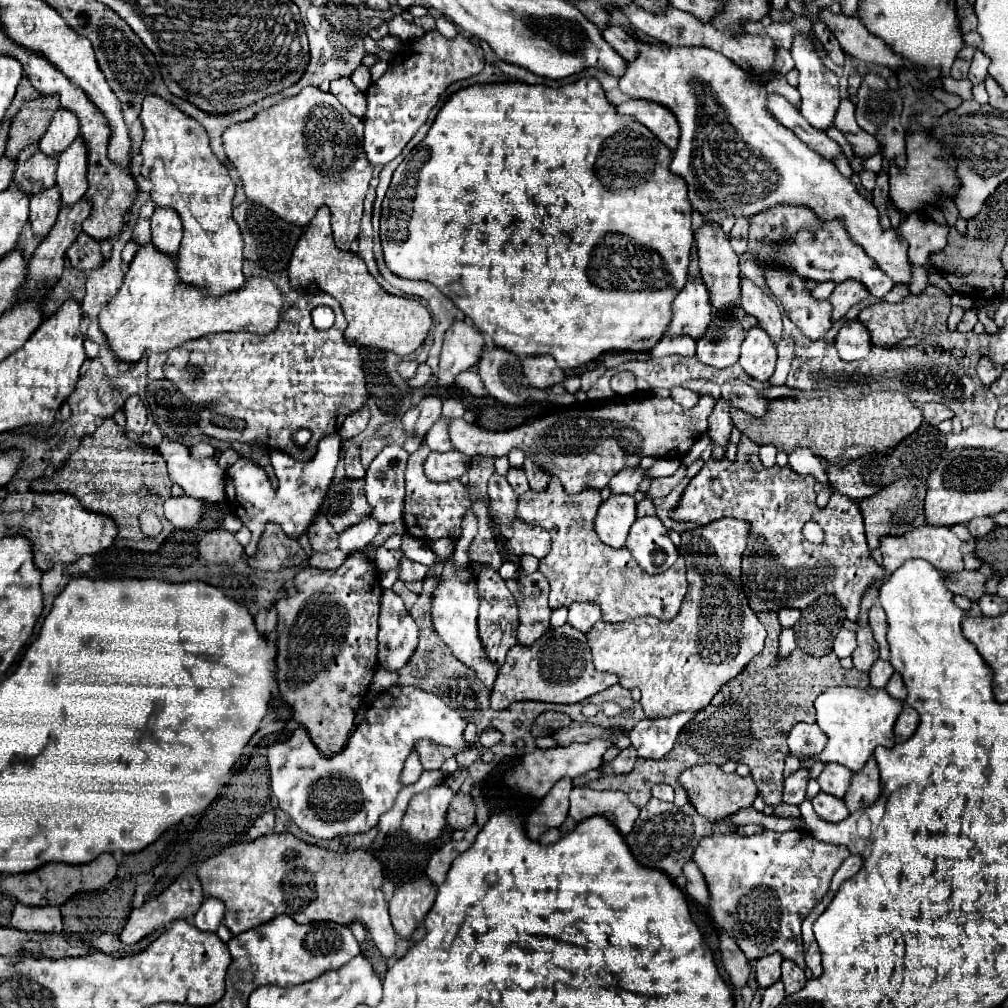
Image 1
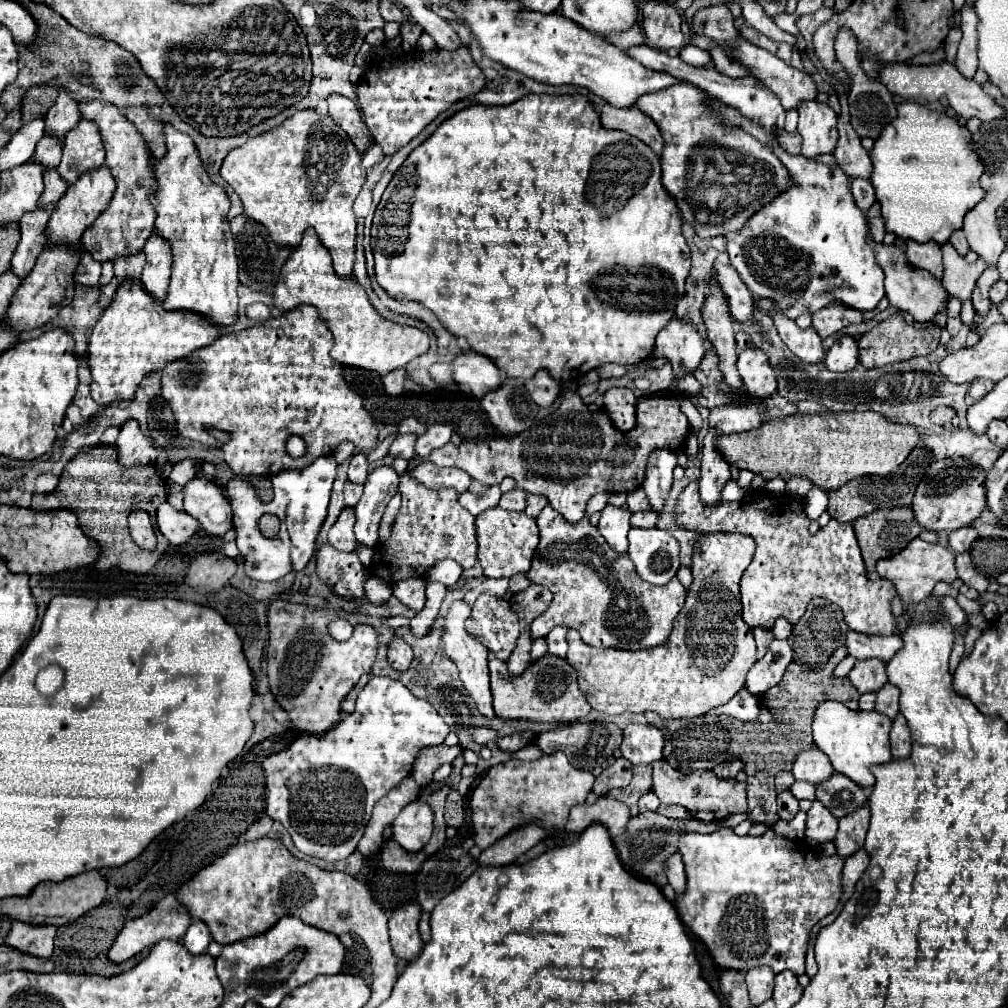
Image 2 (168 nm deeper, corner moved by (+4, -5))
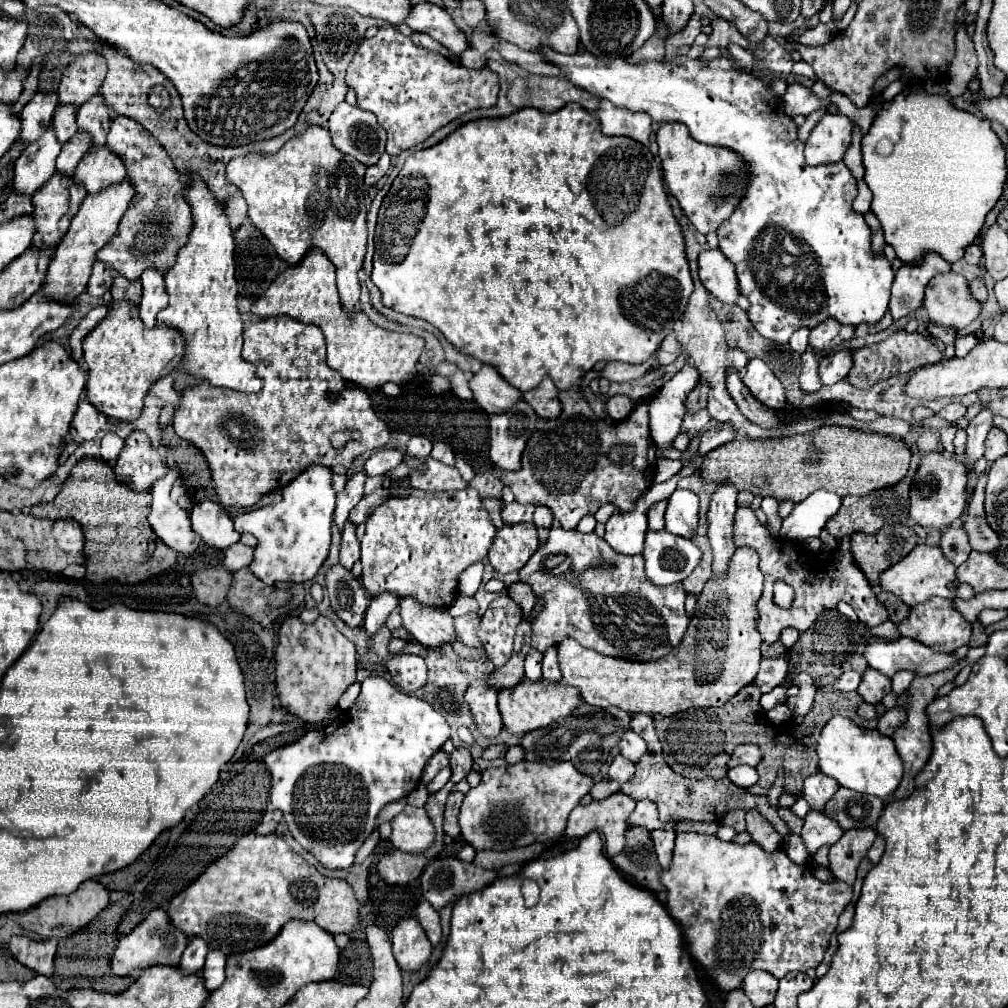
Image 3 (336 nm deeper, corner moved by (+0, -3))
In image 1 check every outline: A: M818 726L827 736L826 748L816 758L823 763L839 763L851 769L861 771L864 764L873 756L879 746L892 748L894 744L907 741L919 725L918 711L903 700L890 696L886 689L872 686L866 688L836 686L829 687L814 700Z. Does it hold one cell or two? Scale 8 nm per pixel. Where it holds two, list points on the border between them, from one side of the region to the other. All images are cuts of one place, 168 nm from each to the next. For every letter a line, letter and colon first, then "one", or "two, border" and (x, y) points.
A: two, border (904, 703), (894, 721), (892, 729), (895, 743)

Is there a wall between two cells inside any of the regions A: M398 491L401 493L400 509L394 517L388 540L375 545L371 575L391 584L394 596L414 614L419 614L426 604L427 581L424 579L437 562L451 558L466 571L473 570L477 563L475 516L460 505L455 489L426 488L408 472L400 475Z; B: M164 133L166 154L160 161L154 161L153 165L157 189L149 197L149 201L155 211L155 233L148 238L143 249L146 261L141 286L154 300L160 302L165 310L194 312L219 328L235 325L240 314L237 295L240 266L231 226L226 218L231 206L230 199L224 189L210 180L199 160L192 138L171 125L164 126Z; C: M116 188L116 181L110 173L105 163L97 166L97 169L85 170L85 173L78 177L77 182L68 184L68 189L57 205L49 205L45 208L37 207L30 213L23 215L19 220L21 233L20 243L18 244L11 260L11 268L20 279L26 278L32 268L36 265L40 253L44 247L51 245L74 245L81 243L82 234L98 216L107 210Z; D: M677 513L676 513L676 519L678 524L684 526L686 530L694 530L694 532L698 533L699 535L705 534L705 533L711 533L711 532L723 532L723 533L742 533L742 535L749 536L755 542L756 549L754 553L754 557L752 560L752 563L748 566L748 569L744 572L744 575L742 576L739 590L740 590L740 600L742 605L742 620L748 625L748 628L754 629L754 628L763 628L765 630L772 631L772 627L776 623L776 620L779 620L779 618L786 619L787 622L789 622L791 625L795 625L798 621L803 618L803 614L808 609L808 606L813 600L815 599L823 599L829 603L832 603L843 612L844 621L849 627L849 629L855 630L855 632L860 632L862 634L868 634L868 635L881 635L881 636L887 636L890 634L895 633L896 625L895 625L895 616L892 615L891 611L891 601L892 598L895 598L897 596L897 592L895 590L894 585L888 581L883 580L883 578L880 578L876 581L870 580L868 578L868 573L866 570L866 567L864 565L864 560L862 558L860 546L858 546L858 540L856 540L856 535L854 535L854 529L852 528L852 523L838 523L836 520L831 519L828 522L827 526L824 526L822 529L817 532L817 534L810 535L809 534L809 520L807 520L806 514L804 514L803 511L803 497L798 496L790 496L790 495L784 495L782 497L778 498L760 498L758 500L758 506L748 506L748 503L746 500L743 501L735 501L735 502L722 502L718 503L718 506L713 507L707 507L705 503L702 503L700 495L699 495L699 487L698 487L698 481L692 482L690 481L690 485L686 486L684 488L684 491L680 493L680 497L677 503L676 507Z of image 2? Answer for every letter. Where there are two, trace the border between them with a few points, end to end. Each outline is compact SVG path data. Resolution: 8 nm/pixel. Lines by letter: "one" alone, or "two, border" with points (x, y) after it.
A: two, border (423, 580), (421, 578), (409, 578), (397, 581), (391, 585)
B: two, border (155, 233), (169, 246), (171, 254), (168, 286), (166, 295), (161, 303)
C: two, border (57, 205), (50, 214), (44, 230), (47, 244)
D: one

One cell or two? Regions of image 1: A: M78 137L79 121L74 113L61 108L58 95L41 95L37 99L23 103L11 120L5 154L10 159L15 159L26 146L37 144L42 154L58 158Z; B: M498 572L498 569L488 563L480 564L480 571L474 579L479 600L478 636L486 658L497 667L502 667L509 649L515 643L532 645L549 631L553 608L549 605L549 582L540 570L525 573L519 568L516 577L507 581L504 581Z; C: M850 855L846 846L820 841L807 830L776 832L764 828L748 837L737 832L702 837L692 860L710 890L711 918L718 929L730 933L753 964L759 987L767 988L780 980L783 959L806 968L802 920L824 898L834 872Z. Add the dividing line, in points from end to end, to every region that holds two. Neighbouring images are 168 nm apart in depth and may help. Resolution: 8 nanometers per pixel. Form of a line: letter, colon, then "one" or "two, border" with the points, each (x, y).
A: two, border (60, 108), (53, 113), (51, 121), (37, 141), (37, 144)
B: two, border (505, 581), (505, 585), (515, 600), (517, 607), (518, 625), (516, 637), (519, 641)
C: two, border (783, 958), (776, 951), (766, 954), (752, 963)

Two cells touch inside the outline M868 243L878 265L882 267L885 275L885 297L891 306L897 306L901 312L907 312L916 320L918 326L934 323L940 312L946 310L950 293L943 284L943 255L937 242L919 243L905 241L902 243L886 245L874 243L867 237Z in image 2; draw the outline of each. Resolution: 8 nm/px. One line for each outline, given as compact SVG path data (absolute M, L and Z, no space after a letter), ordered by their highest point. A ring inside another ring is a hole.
M867 237L868 243L878 265L882 267L885 275L885 297L891 306L897 306L901 312L907 312L916 320L918 326L934 323L934 319L940 312L946 310L950 293L946 290L942 279L938 279L926 270L914 269L907 262L905 247L902 243L886 245L884 243L874 243L870 237Z
M905 241L905 255L910 266L918 270L926 270L938 279L943 276L943 255L937 242L919 243Z

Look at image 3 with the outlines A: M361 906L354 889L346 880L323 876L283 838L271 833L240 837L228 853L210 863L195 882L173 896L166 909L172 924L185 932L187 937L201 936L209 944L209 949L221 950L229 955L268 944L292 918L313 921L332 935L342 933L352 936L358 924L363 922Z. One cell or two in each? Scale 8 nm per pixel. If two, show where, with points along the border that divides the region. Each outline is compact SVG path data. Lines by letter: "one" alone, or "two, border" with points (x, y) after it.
A: one

